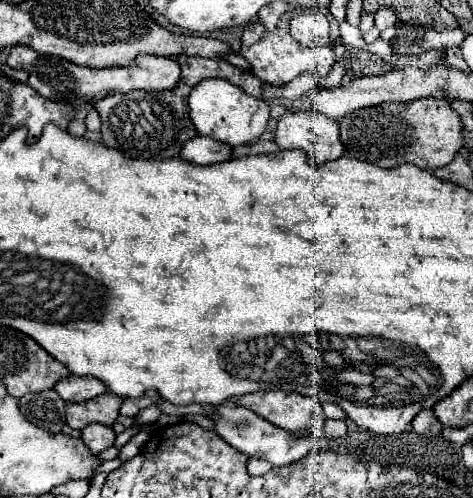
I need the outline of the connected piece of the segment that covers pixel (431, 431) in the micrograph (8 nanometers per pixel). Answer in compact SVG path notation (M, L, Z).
M424 409L420 411L414 421L412 421L412 429L416 433L426 433L426 435L436 435L442 429L442 423L438 421L438 417L434 415L432 409Z

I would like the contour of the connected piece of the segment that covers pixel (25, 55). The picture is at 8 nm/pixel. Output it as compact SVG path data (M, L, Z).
M14 45L10 47L10 55L8 55L8 65L14 69L32 69L32 61L36 61L38 53L28 47L28 45Z

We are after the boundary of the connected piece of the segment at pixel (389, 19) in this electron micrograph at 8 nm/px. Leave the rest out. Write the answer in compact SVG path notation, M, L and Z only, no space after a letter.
M379 9L374 14L374 24L380 31L394 27L396 23L398 23L398 15L392 9Z

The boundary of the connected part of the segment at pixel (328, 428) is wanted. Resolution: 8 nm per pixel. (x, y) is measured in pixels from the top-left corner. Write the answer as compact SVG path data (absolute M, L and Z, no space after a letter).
M326 419L324 433L326 433L326 437L332 437L332 439L342 437L346 433L346 423L344 421L334 421L334 419Z

